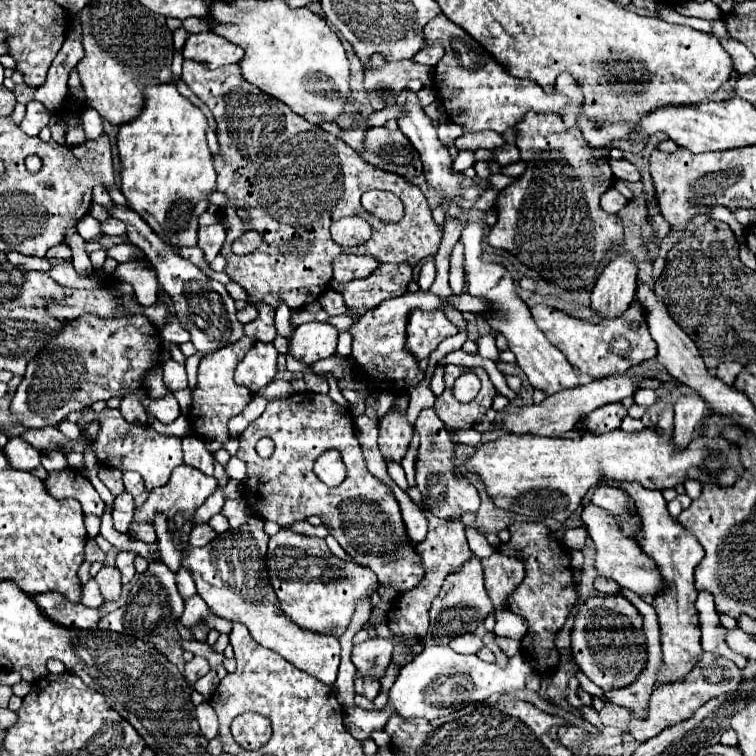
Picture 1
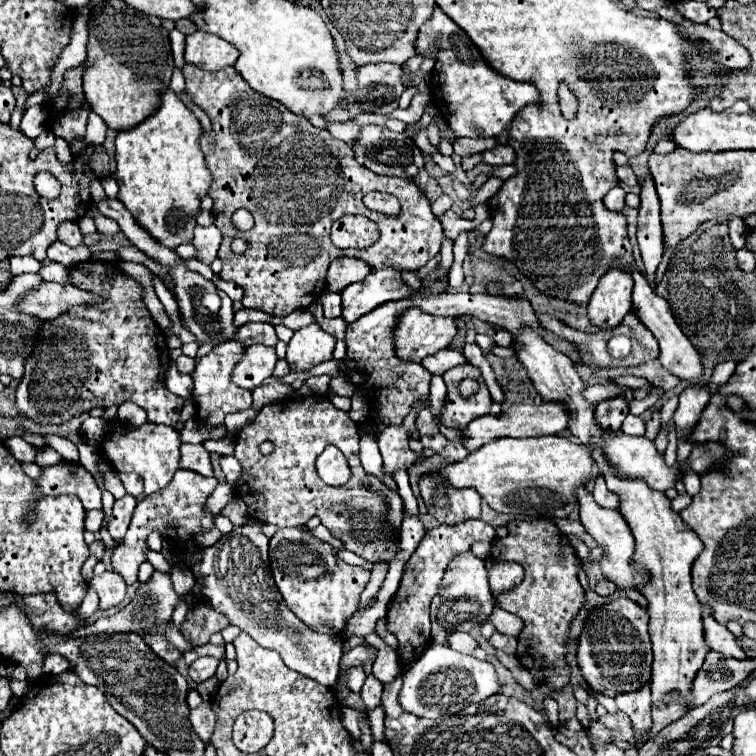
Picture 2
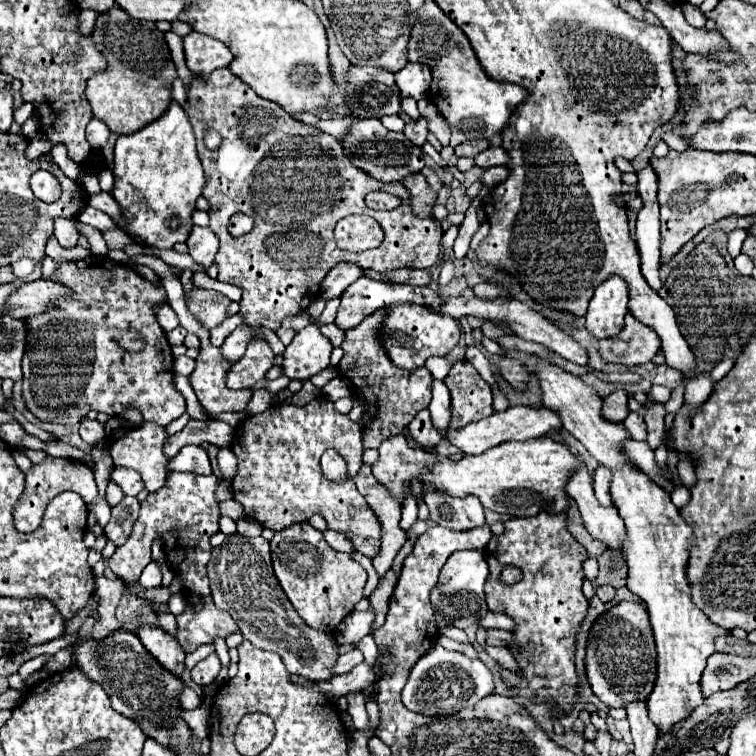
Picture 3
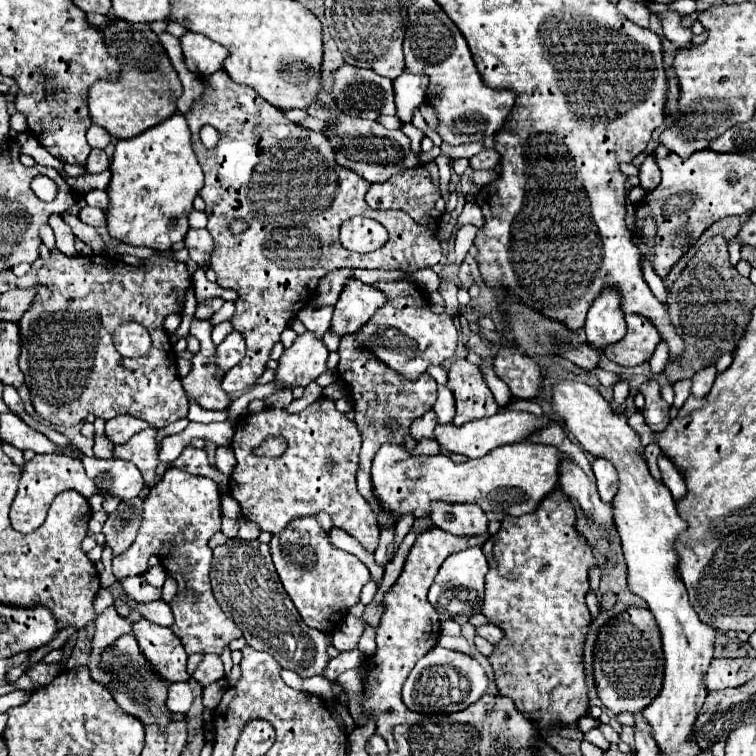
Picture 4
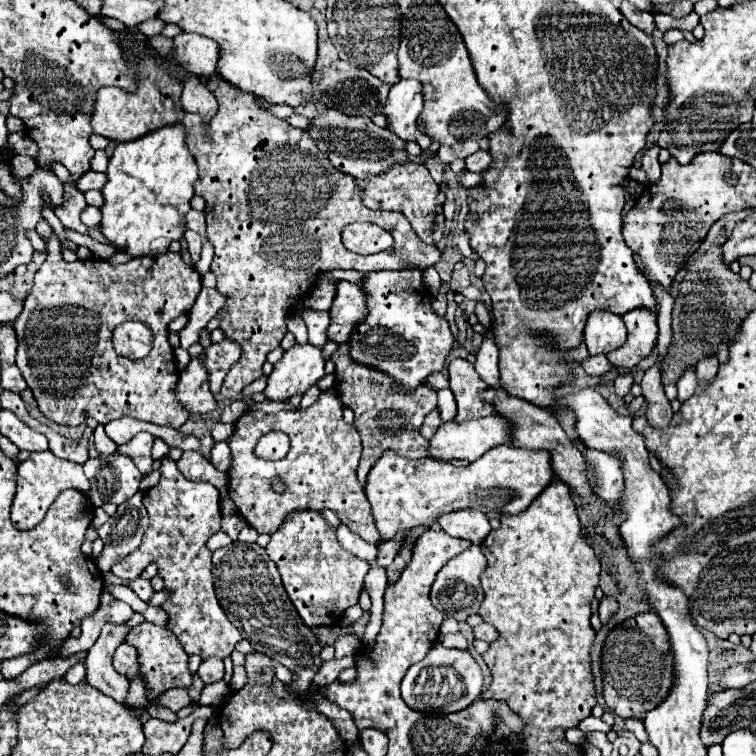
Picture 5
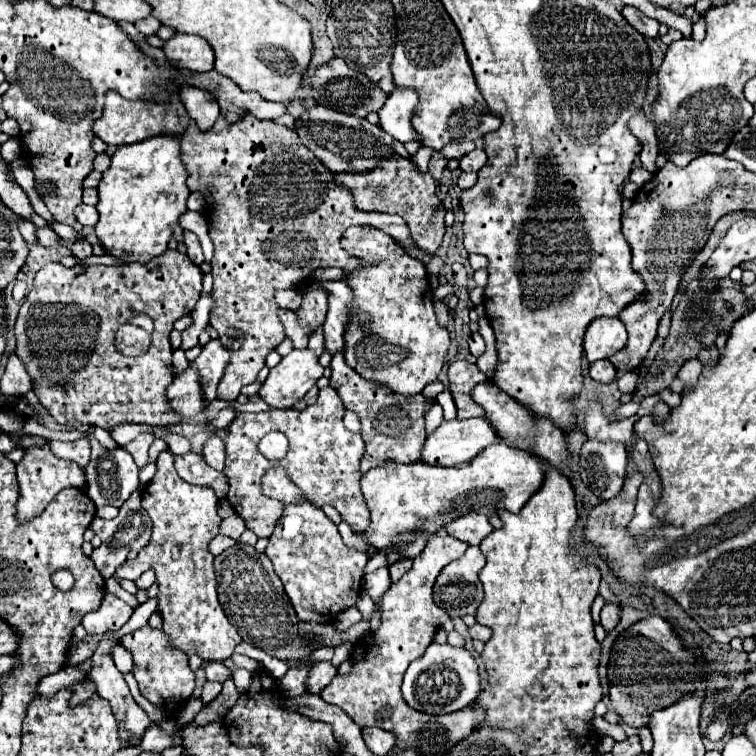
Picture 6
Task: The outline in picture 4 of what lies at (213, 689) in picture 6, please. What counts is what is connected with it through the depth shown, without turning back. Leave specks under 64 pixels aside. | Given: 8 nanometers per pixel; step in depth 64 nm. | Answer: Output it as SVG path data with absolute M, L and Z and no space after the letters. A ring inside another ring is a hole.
M224 678L218 680L218 682L214 682L214 684L208 684L208 686L204 688L204 694L202 694L204 706L210 708L210 710L214 710L214 708L218 706L224 690L228 690L228 680L224 680Z

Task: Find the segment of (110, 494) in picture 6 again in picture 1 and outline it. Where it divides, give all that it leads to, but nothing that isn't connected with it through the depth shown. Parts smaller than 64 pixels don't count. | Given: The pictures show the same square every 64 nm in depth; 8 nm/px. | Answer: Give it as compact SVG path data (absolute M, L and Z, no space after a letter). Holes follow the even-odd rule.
M124 472L124 486L126 486L126 492L130 492L132 496L138 496L144 492L144 480L138 472Z

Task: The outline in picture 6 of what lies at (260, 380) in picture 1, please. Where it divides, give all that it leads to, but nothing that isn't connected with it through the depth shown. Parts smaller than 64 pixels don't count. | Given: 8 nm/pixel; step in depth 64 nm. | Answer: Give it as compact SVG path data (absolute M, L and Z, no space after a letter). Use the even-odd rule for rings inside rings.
M220 116L212 130L200 132L194 122L190 122L188 130L180 138L180 156L188 170L188 188L192 192L200 192L206 198L206 216L210 238L214 244L212 258L212 300L214 308L210 310L210 326L218 332L220 342L232 350L232 358L220 378L218 398L226 402L234 402L242 390L242 386L252 384L258 372L266 364L266 356L286 338L284 326L278 320L278 304L274 302L274 292L284 288L300 288L310 272L316 268L336 266L346 272L352 272L360 266L358 258L352 258L340 246L340 236L350 226L370 224L380 228L388 236L396 238L396 242L416 260L424 264L430 262L430 254L418 250L408 238L410 230L406 222L396 214L378 214L378 212L360 212L352 204L352 194L334 182L334 174L326 170L314 154L300 146L300 138L292 128L278 126L272 120L256 120L254 116L246 116L234 126L228 126ZM236 328L242 330L242 338L228 338L226 330Z

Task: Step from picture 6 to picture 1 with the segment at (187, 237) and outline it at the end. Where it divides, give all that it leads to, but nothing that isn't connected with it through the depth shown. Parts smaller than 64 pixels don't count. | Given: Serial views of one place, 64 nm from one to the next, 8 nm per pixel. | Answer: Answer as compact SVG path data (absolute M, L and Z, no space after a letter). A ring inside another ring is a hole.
M212 224L212 226L198 226L198 246L204 250L204 260L212 262L222 244L224 244L226 232L222 224Z

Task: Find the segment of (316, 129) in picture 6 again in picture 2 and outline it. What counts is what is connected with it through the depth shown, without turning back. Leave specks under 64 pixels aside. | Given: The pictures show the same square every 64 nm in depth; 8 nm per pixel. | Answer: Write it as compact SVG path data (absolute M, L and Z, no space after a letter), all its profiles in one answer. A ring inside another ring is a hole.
M368 124L360 130L360 136L352 142L352 150L362 166L380 176L400 176L404 180L410 180L424 168L424 156L420 154L420 148L404 132L396 134L374 124Z

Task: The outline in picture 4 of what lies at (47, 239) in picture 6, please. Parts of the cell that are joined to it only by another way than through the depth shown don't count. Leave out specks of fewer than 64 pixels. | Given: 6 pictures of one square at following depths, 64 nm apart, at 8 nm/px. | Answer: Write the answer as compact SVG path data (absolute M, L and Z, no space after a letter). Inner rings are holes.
M54 248L50 260L36 274L36 286L40 288L36 290L32 306L18 322L22 342L18 366L32 394L32 404L46 422L74 426L84 422L88 414L104 420L130 414L146 420L154 428L164 428L188 416L188 398L176 370L176 354L164 330L164 318L178 314L186 292L194 288L184 262L174 260L172 256L152 256L142 260L142 266L130 266L118 258L102 254L66 258L58 248ZM124 322L138 322L150 330L150 356L124 358L116 352L112 334Z

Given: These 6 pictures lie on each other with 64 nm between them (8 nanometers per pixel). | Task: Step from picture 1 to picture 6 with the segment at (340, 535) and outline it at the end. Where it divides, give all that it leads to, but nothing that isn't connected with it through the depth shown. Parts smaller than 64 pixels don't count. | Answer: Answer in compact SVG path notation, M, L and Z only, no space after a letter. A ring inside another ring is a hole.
M322 388L316 404L306 410L268 410L260 414L236 414L228 426L224 438L226 446L226 466L224 476L228 476L228 502L238 516L244 518L246 528L252 530L258 538L268 538L274 532L276 522L282 516L284 504L272 498L266 498L260 490L260 478L266 468L284 466L294 480L294 484L304 492L306 500L322 508L324 504L334 506L342 520L350 524L352 530L366 530L370 524L370 514L360 492L360 458L364 456L364 440L360 434L352 434L344 428L344 404L334 388ZM268 432L286 434L290 448L282 460L268 460L258 452L258 442Z

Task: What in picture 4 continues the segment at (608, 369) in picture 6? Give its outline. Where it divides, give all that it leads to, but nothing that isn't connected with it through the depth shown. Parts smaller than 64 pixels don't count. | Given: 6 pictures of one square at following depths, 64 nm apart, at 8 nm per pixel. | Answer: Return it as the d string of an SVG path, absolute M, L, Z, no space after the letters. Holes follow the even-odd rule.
M582 346L582 348L570 348L566 352L562 352L562 356L570 362L574 362L576 366L584 368L584 370L596 370L600 364L600 354L596 350L592 350L590 346Z

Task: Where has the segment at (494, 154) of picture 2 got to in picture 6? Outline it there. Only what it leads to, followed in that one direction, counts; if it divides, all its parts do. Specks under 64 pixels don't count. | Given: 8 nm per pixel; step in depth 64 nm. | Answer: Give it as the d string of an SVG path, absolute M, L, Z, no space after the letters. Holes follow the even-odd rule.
M474 148L472 152L468 152L462 158L458 158L458 164L460 164L462 172L478 172L486 162L488 162L486 152L478 150L478 148Z

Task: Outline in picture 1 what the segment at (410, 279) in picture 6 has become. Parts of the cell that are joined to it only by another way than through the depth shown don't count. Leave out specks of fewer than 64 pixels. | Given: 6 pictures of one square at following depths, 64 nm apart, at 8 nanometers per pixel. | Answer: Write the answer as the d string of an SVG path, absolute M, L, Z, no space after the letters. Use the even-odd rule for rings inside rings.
M348 216L332 224L332 240L340 246L360 246L368 242L370 236L372 236L372 228L364 218ZM412 310L406 324L406 350L416 360L422 360L430 356L444 338L454 336L456 332L458 328L444 316L444 312Z

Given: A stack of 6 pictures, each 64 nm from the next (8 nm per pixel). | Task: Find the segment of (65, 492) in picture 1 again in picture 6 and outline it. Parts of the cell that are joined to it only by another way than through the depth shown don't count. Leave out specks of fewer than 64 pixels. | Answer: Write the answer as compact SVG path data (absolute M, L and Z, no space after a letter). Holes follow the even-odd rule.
M50 444L44 446L30 446L24 450L24 458L16 464L16 472L18 472L18 484L20 484L20 498L18 498L18 520L28 522L32 518L36 518L38 514L42 514L42 510L52 502L52 498L64 490L64 488L84 488L84 472L78 464L70 462L70 460L60 460L54 456L54 452L50 450Z

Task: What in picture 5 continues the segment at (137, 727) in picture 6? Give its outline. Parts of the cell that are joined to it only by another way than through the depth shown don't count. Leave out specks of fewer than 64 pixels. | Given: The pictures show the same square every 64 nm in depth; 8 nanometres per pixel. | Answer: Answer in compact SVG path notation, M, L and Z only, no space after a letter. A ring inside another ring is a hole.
M106 624L96 644L88 650L88 658L84 662L88 670L88 684L98 688L102 694L114 698L116 702L122 702L122 706L128 706L124 704L124 696L128 696L128 680L114 670L112 654L124 642L128 630L128 626Z

